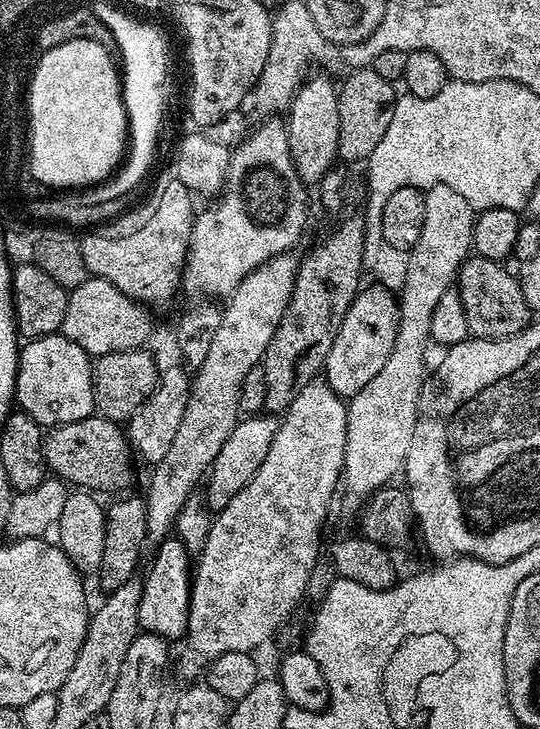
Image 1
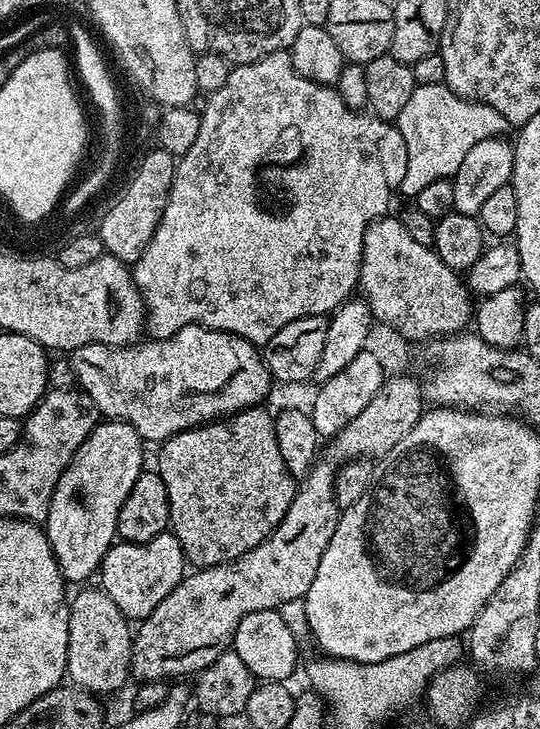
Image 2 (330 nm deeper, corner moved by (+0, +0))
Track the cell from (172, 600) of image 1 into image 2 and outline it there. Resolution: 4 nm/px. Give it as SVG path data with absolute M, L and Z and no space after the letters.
M165 530L145 544L113 543L112 549L100 563L98 580L110 602L114 602L114 606L118 606L129 621L139 622L151 614L154 606L158 606L158 602L162 602L162 598L166 598L166 594L170 594L170 590L174 590L185 575L186 561L182 546L171 531Z

